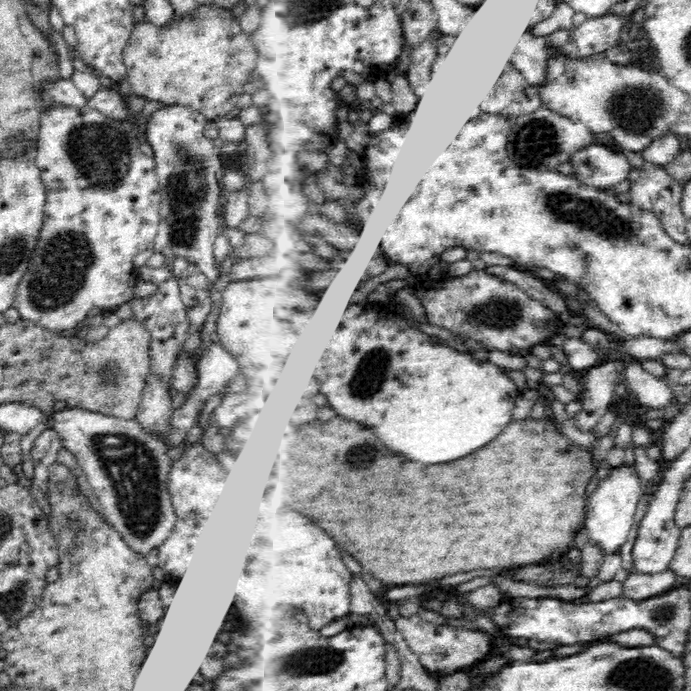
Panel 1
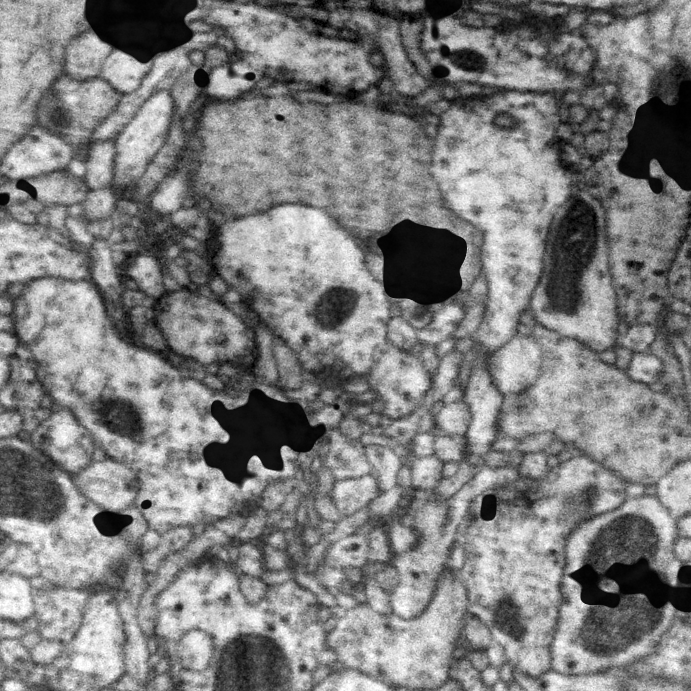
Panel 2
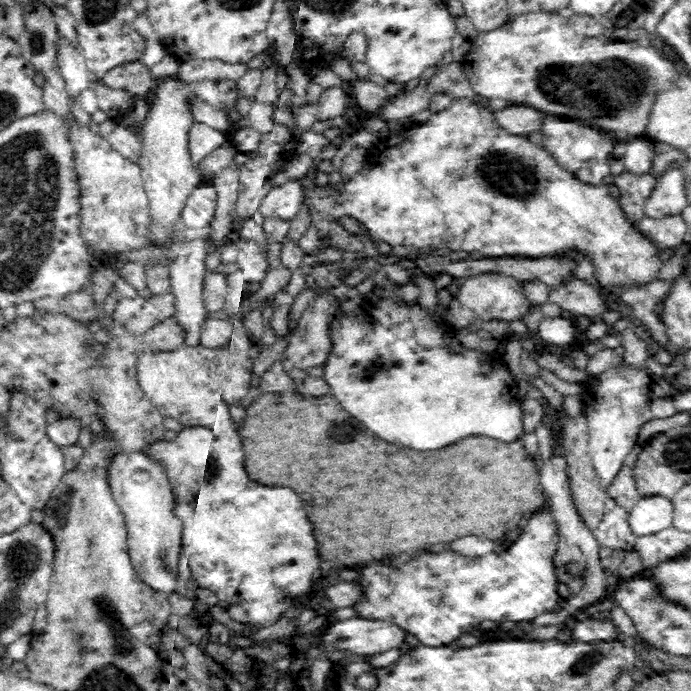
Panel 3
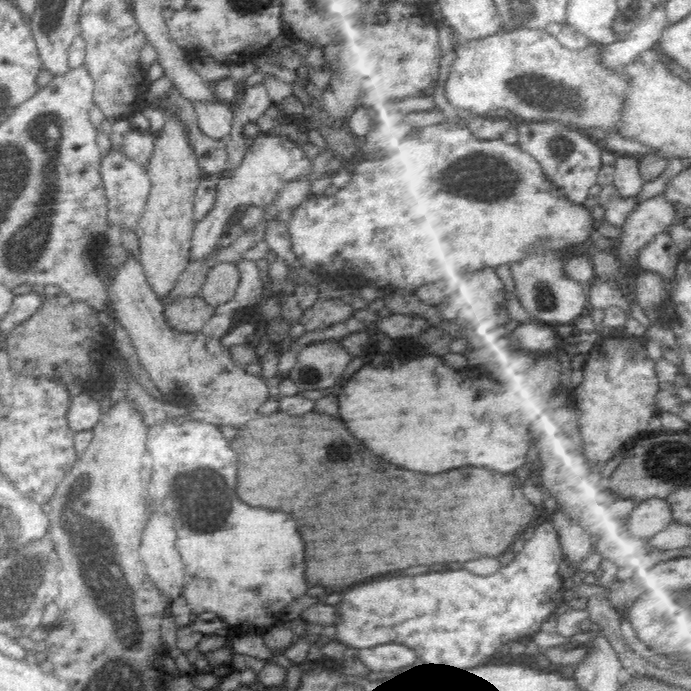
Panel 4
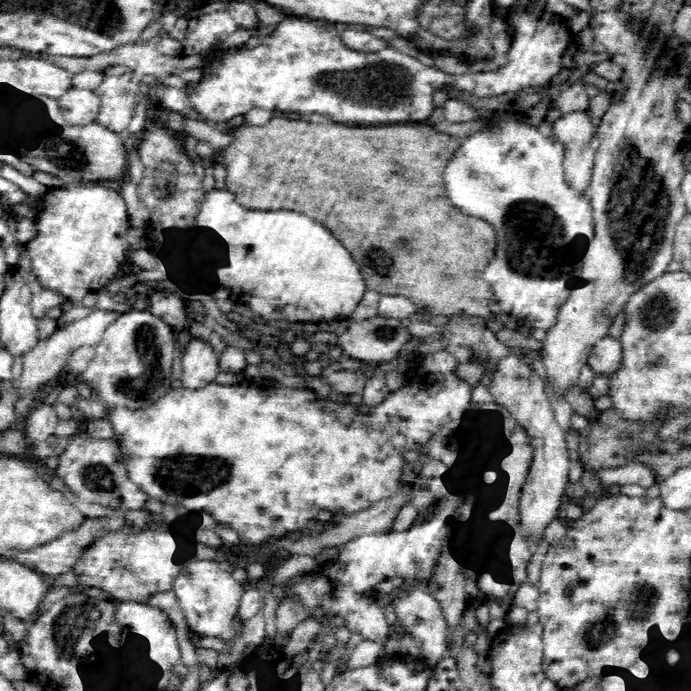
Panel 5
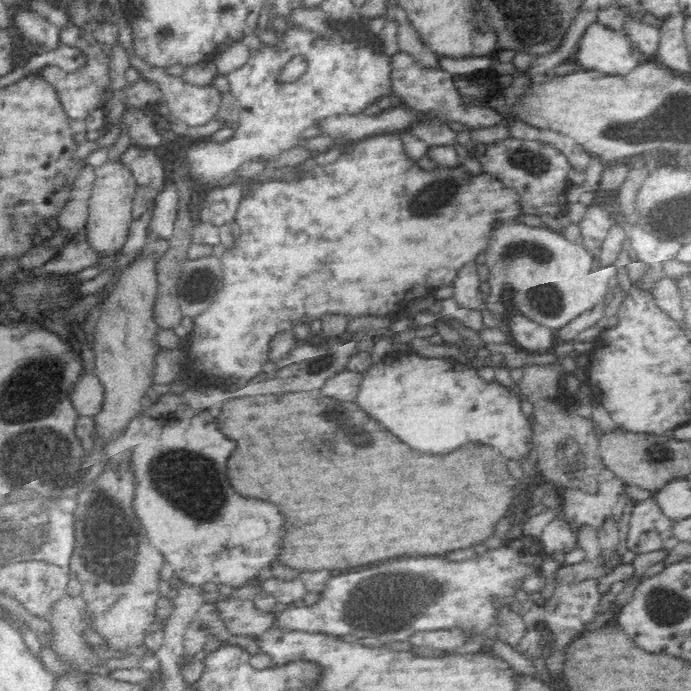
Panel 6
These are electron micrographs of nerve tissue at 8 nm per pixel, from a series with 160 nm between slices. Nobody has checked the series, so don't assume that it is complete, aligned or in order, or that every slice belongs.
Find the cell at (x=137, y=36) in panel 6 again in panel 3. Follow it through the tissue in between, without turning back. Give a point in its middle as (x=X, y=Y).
(x=209, y=0)

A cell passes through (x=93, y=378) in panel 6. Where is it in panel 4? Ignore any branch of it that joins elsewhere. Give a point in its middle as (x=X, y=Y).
(x=84, y=413)

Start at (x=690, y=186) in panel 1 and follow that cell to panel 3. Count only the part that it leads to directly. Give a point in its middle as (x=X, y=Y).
(x=668, y=198)

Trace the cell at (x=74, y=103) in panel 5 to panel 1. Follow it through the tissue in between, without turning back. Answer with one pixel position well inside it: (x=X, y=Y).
(x=657, y=540)

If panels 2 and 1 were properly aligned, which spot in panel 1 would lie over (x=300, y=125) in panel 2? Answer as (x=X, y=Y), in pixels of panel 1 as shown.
(x=470, y=537)

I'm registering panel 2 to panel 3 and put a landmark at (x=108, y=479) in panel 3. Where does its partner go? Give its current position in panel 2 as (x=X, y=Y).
(x=605, y=311)

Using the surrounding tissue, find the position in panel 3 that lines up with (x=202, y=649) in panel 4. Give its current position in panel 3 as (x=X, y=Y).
(x=200, y=624)

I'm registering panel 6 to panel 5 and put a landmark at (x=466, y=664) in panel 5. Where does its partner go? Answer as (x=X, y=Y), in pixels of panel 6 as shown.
(x=140, y=69)

